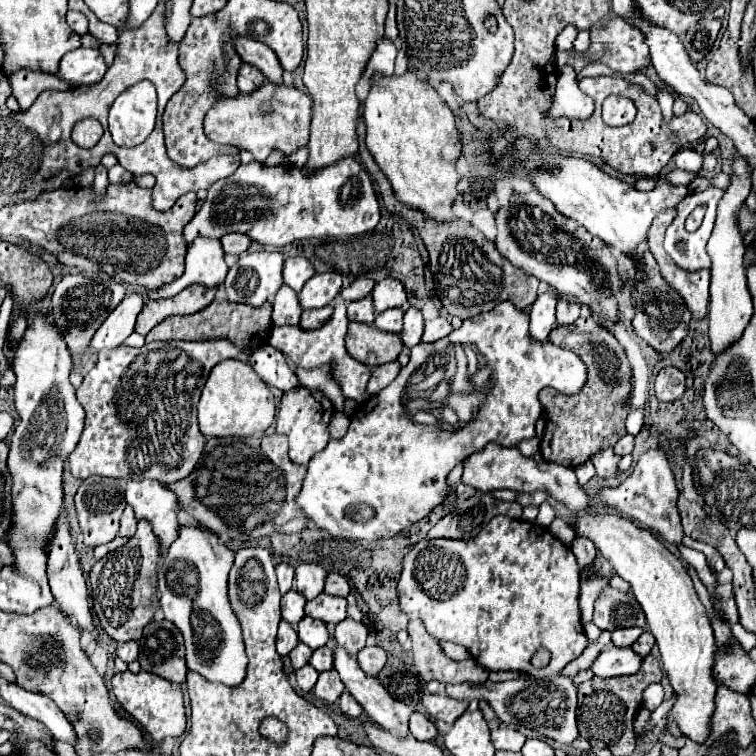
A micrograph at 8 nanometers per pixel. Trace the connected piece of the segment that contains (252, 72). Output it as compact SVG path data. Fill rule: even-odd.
M242 64L240 74L238 74L238 88L242 94L250 94L254 90L258 90L258 86L262 86L266 82L266 78L262 74L258 74L258 70L250 64Z

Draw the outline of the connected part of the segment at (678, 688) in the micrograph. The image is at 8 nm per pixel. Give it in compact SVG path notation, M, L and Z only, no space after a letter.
M576 514L570 524L578 538L588 538L610 562L614 574L630 582L636 600L640 602L648 630L654 634L662 654L662 668L670 678L678 702L668 714L668 722L676 720L680 732L696 742L708 736L710 716L714 712L716 682L712 678L714 664L714 634L706 608L700 604L692 578L682 566L682 560L672 554L650 530L638 528L634 522L612 514Z

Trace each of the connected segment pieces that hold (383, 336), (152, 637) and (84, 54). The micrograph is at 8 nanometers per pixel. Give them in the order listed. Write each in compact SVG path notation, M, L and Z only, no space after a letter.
M350 322L346 334L346 350L358 362L368 366L382 366L392 362L402 352L400 334L390 334L378 330L374 324L364 322Z
M152 620L140 638L138 662L146 672L168 678L174 684L184 684L188 666L180 630L168 620Z
M80 46L62 58L62 62L58 66L58 74L54 74L54 76L58 76L60 80L64 80L72 86L92 86L92 84L98 84L104 78L104 74L106 74L106 64L104 64L102 54L96 48Z

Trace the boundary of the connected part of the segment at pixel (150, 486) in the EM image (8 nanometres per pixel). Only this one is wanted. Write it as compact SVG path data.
M126 480L126 502L134 508L136 518L146 518L154 534L160 538L162 554L166 554L168 546L174 542L178 534L178 520L176 520L176 494L168 490L158 480Z

